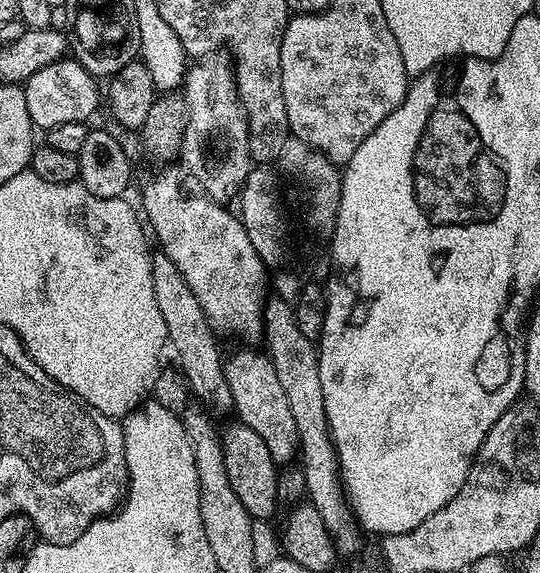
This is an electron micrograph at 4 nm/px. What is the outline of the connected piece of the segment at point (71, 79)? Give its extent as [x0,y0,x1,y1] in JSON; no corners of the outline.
[25,58,100,130]

